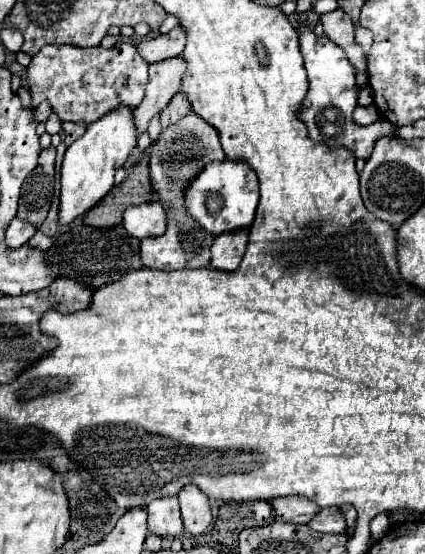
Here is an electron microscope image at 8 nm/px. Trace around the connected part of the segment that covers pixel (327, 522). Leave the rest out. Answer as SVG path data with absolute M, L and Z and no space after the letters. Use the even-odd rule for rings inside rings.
M327 507L327 509L319 509L315 517L307 523L307 527L321 533L345 533L345 519L339 507Z

